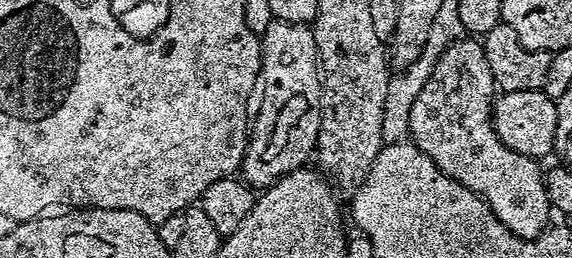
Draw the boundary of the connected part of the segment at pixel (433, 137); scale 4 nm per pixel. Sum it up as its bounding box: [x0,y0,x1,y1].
[409,36,551,238]

